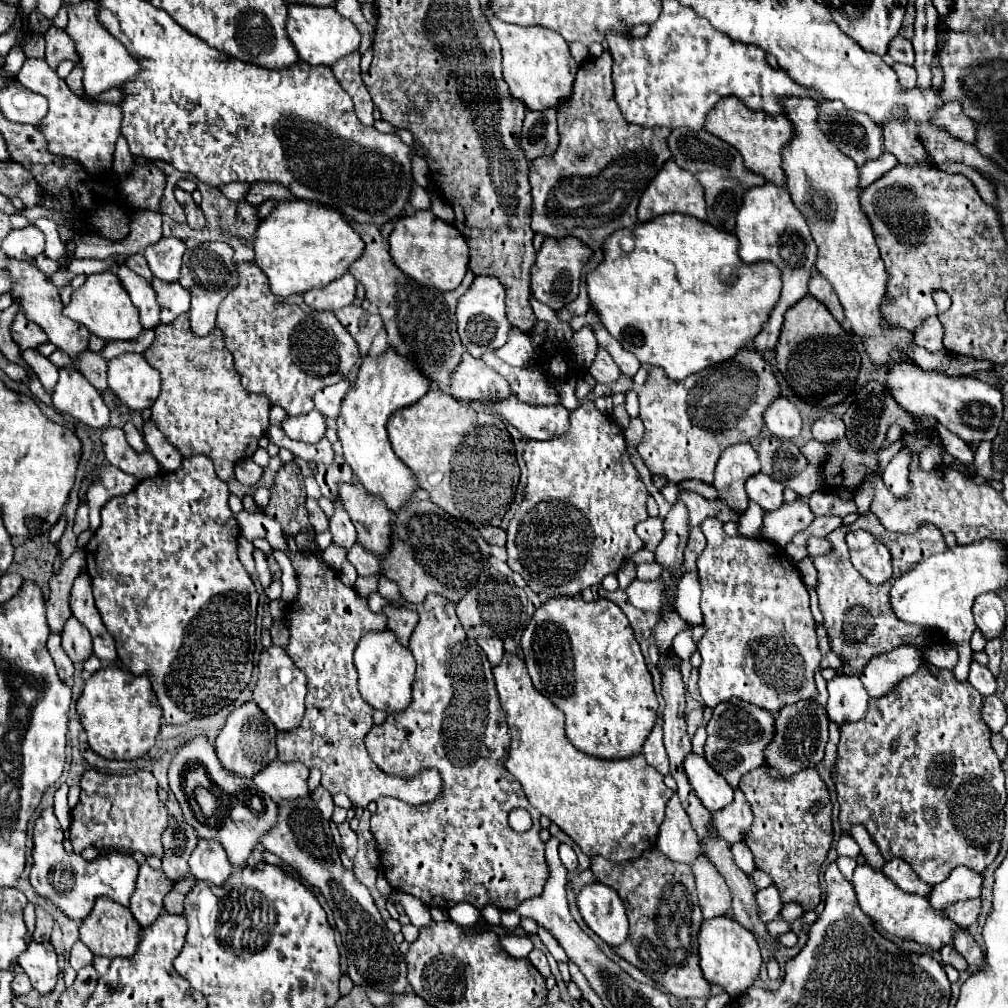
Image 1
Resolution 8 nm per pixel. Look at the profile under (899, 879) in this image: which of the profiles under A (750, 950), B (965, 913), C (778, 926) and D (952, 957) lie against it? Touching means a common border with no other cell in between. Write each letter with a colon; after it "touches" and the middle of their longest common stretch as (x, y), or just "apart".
A: apart
B: apart
C: apart
D: apart

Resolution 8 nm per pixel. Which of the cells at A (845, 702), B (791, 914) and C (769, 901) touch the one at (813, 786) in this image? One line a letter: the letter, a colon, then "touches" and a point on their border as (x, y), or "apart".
A: apart
B: touches (797, 903)
C: touches (779, 893)

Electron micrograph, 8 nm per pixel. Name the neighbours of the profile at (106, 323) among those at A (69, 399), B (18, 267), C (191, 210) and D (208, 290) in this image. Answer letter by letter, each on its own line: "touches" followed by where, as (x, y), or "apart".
A: apart
B: touches (75, 320)
C: apart
D: apart

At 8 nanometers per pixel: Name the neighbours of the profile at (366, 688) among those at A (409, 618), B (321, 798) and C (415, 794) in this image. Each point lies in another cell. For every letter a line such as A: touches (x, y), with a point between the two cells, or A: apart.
A: touches (396, 637)
B: apart
C: touches (356, 669)

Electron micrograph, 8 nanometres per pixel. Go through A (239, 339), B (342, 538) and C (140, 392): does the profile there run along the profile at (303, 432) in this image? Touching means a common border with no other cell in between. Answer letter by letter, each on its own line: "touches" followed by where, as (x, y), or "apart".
A: touches (301, 414)
B: apart
C: apart

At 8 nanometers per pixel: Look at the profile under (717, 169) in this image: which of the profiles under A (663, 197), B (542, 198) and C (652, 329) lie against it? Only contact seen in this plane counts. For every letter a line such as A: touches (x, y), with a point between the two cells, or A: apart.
A: touches (696, 180)
B: touches (667, 144)
C: touches (717, 226)

